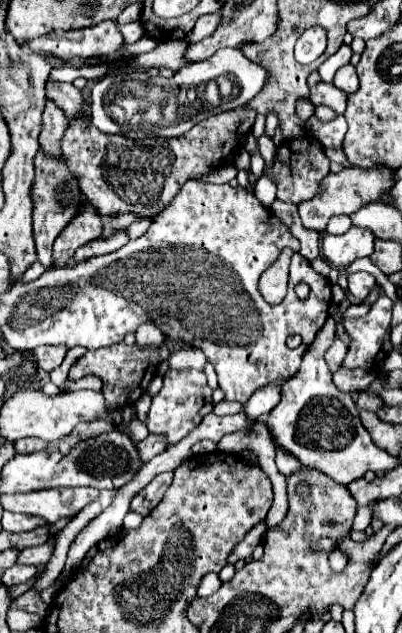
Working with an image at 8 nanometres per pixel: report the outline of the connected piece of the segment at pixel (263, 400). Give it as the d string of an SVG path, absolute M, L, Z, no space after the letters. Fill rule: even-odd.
M270 383L252 395L252 399L244 405L244 411L250 419L260 419L268 415L268 411L272 411L278 403L280 403L280 383L276 385Z

